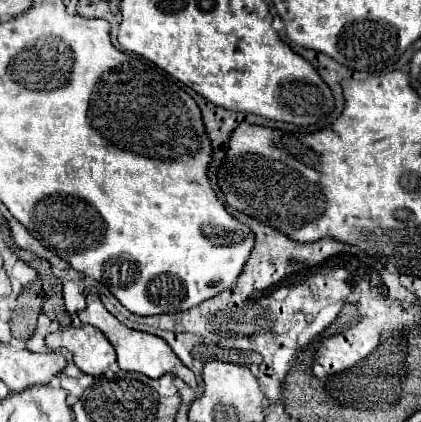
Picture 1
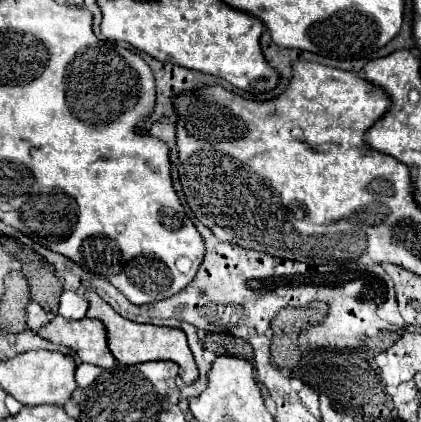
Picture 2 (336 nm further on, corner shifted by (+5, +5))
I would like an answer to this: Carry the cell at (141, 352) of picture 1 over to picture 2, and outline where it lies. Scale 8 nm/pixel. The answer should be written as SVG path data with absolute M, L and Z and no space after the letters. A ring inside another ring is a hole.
M94 290L86 292L86 298L90 302L88 308L88 318L98 318L104 322L108 330L108 346L112 350L112 356L120 364L140 364L140 362L150 362L150 360L172 360L180 366L180 378L186 384L192 384L198 380L198 366L194 362L194 356L188 348L186 334L176 328L164 328L164 326L152 326L152 324L138 324L132 320L122 318L110 304L106 304Z

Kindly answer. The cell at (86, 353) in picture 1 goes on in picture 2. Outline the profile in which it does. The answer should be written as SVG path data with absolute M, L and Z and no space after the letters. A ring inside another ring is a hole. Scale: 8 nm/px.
M56 314L48 324L38 330L38 334L44 340L72 348L82 362L90 362L100 368L112 368L116 364L108 348L106 328L100 320L66 320Z

